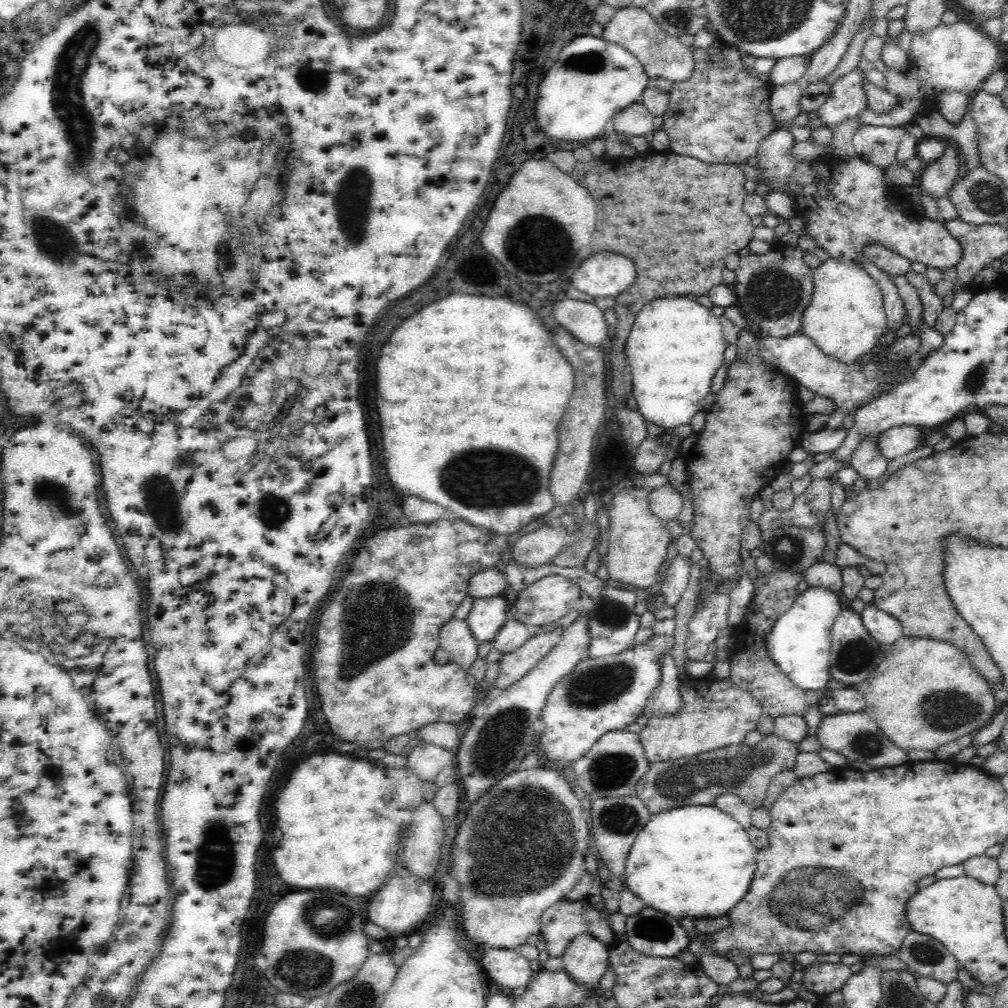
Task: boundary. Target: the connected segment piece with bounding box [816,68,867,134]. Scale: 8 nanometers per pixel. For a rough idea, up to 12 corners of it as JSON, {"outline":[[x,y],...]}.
{"outline":[[855,68],[830,85],[816,110],[832,131],[867,104],[864,71]]}

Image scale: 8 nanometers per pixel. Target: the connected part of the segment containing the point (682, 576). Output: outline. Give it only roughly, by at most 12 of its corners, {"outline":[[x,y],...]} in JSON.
{"outline":[[690,559],[671,560],[661,584],[662,606],[675,608],[688,586]]}

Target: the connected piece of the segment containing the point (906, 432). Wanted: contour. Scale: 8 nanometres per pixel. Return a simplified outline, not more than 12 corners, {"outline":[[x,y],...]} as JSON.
{"outline":[[924,428],[882,431],[876,449],[890,462],[922,445]]}

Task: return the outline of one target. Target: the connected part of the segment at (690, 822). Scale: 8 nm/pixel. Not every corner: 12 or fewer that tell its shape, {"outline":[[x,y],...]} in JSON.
{"outline":[[712,805],[652,815],[622,880],[676,919],[726,914],[757,848]]}

